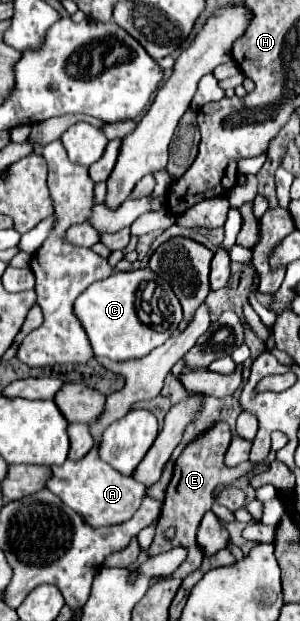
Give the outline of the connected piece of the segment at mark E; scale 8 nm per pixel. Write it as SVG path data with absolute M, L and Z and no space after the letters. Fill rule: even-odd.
M218 422L214 428L210 428L204 436L200 436L198 440L194 440L190 446L184 448L184 452L180 454L180 458L176 460L174 464L174 478L170 480L168 484L168 490L166 490L166 500L164 500L164 506L162 506L162 516L160 516L160 526L166 526L170 524L170 528L176 530L176 536L174 540L166 540L164 538L164 532L162 528L156 530L156 536L154 536L154 542L150 546L150 556L156 556L160 552L166 552L170 548L176 548L176 546L184 546L188 548L188 558L178 566L178 570L172 574L174 578L186 578L190 572L194 572L200 564L202 564L202 554L198 552L198 544L196 544L196 530L200 526L200 520L202 516L210 510L210 506L214 502L222 502L222 504L228 504L232 506L232 512L236 512L238 508L242 508L242 504L238 504L238 496L222 496L216 494L218 488L222 486L228 486L232 484L234 480L240 480L242 476L250 474L254 470L254 462L244 462L242 466L234 466L234 468L228 468L224 466L224 452L226 452L226 446L230 444L230 428L222 422Z

